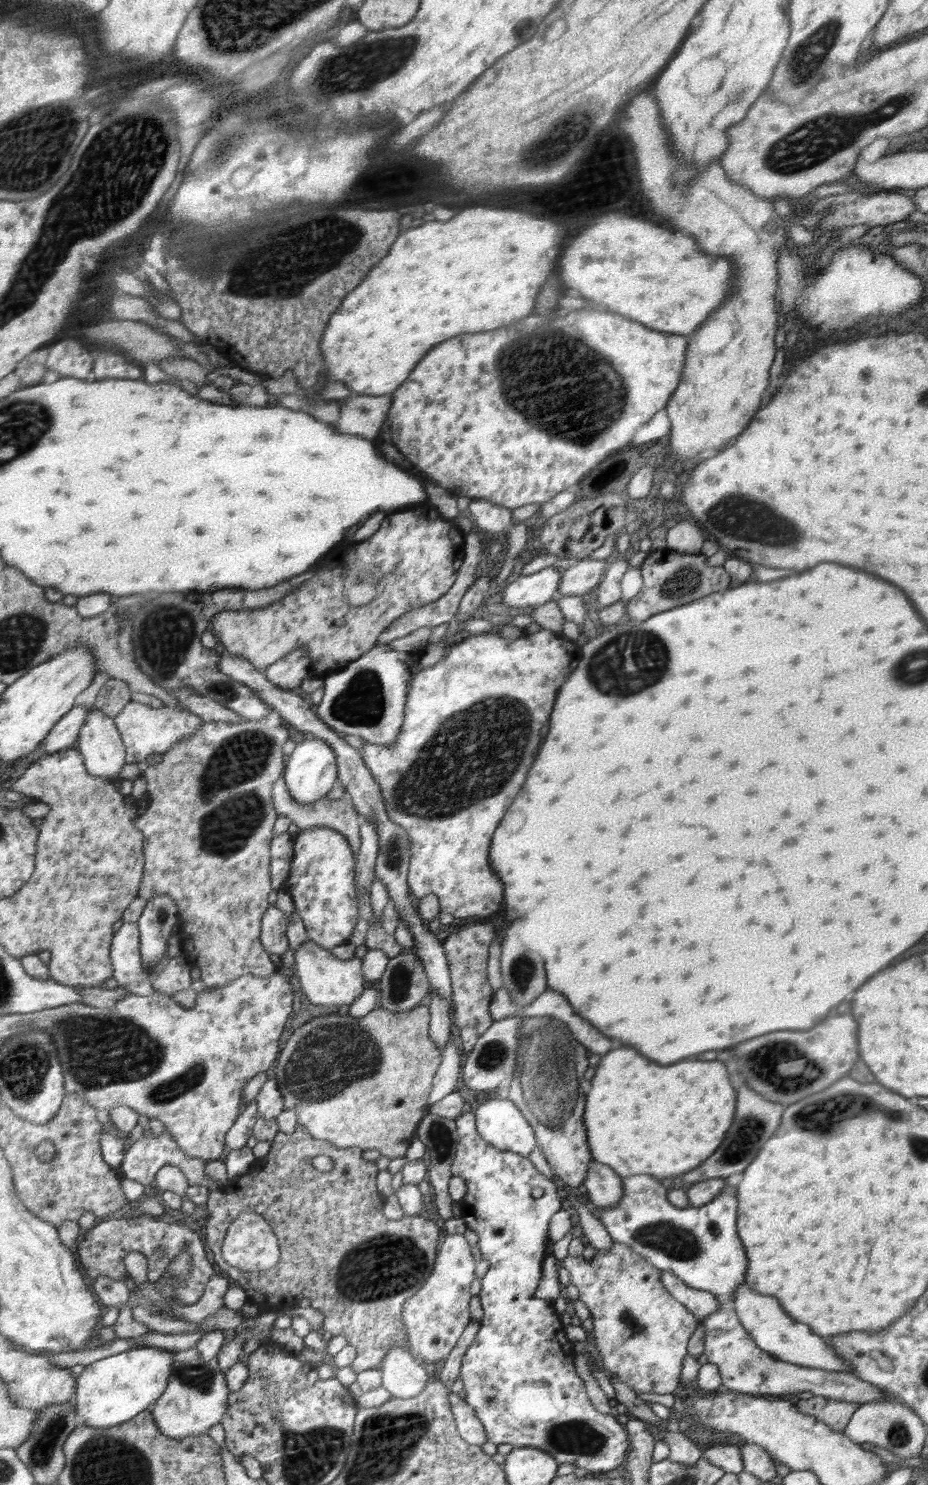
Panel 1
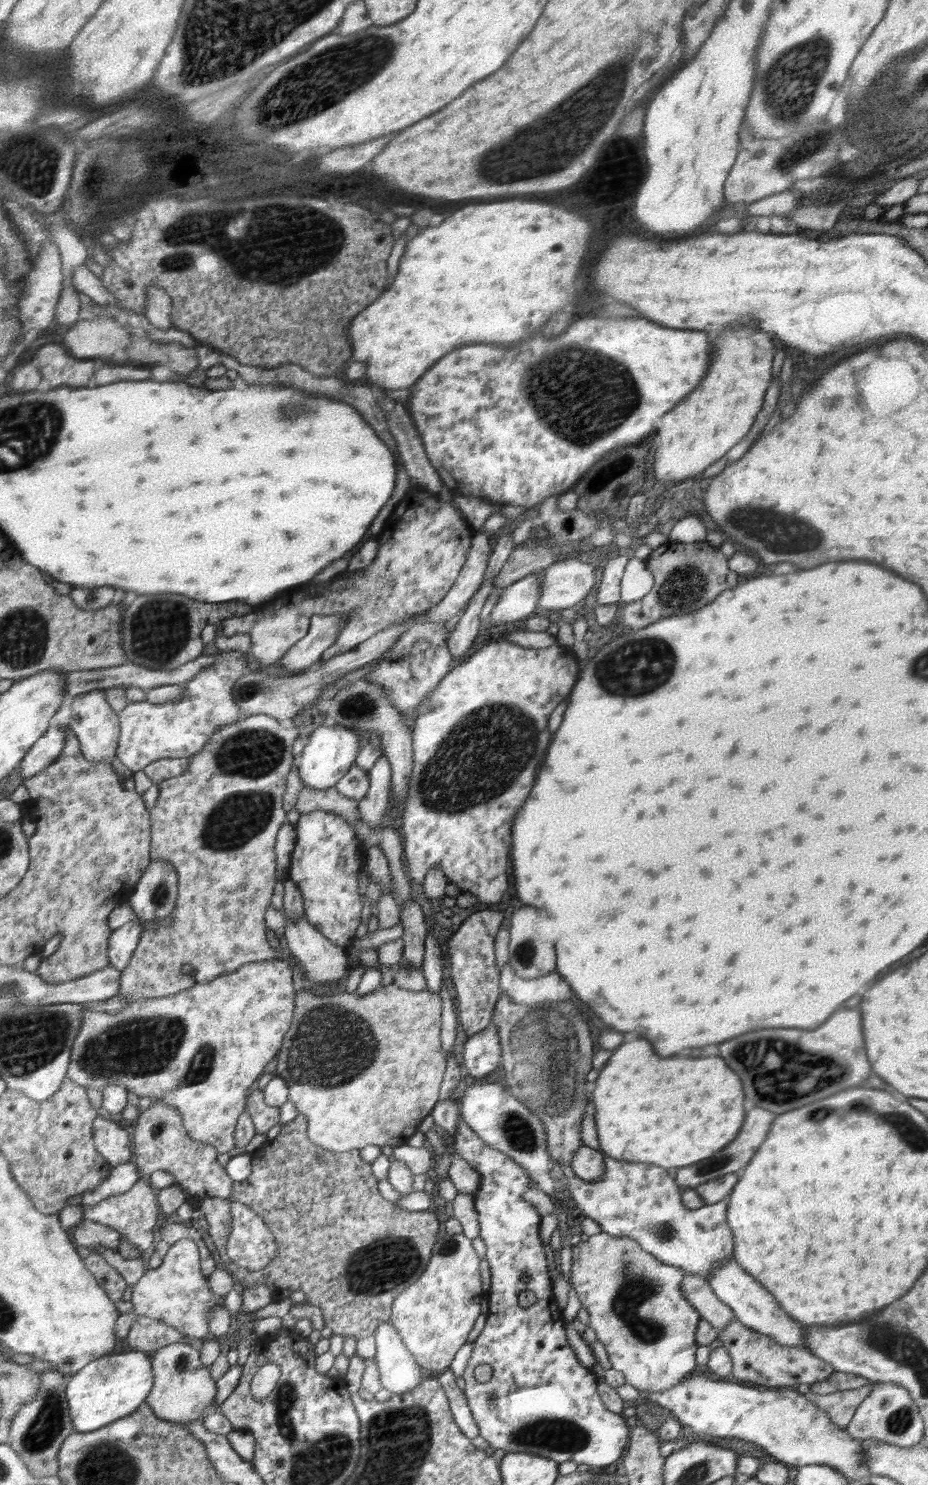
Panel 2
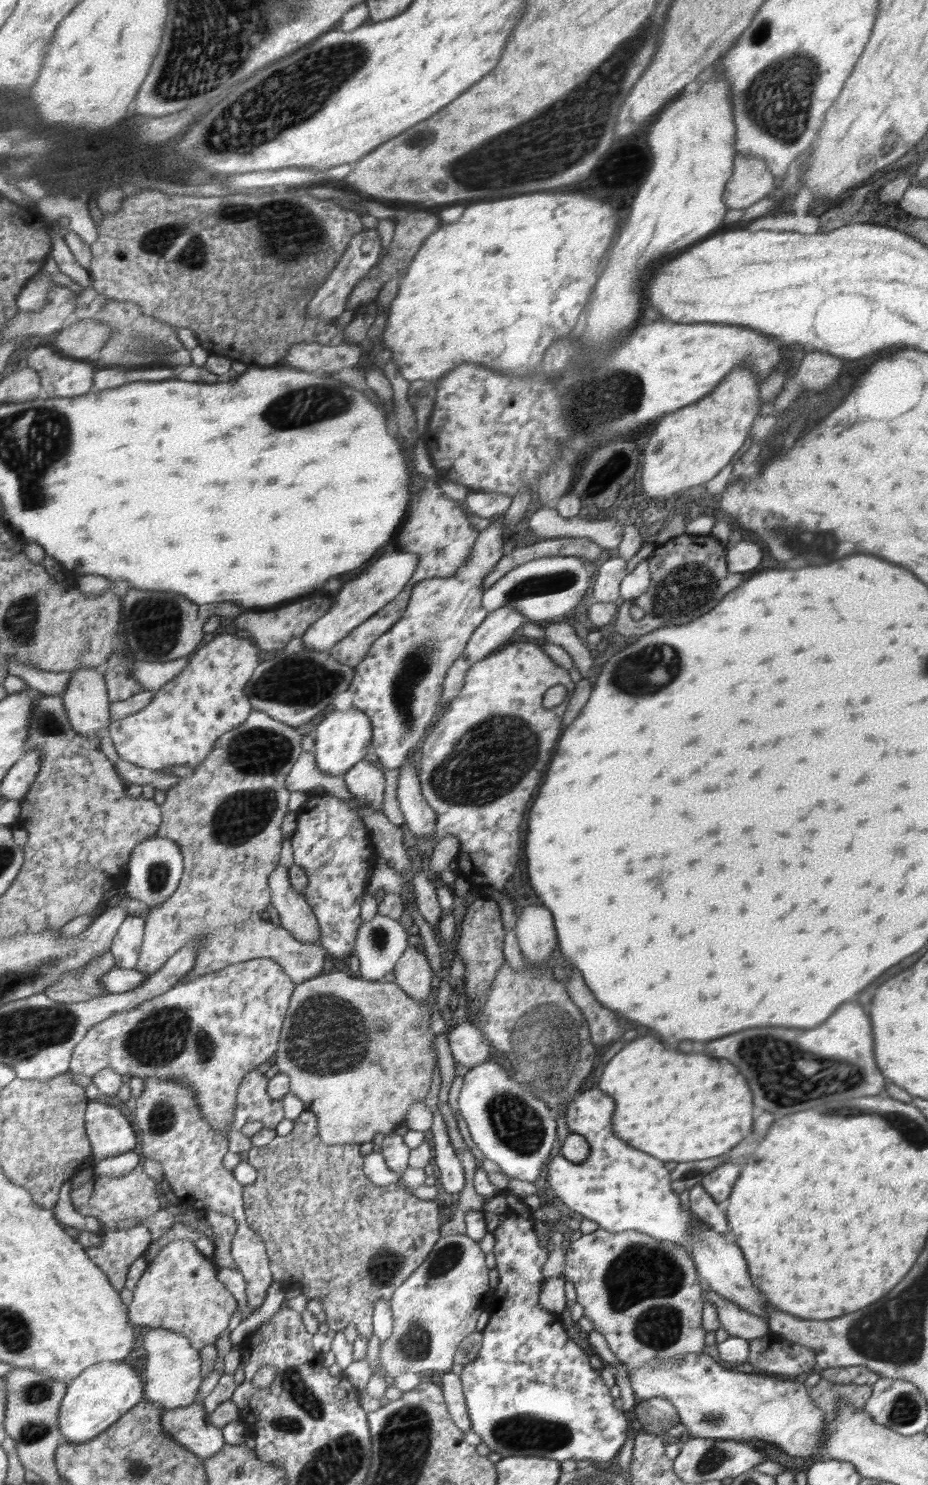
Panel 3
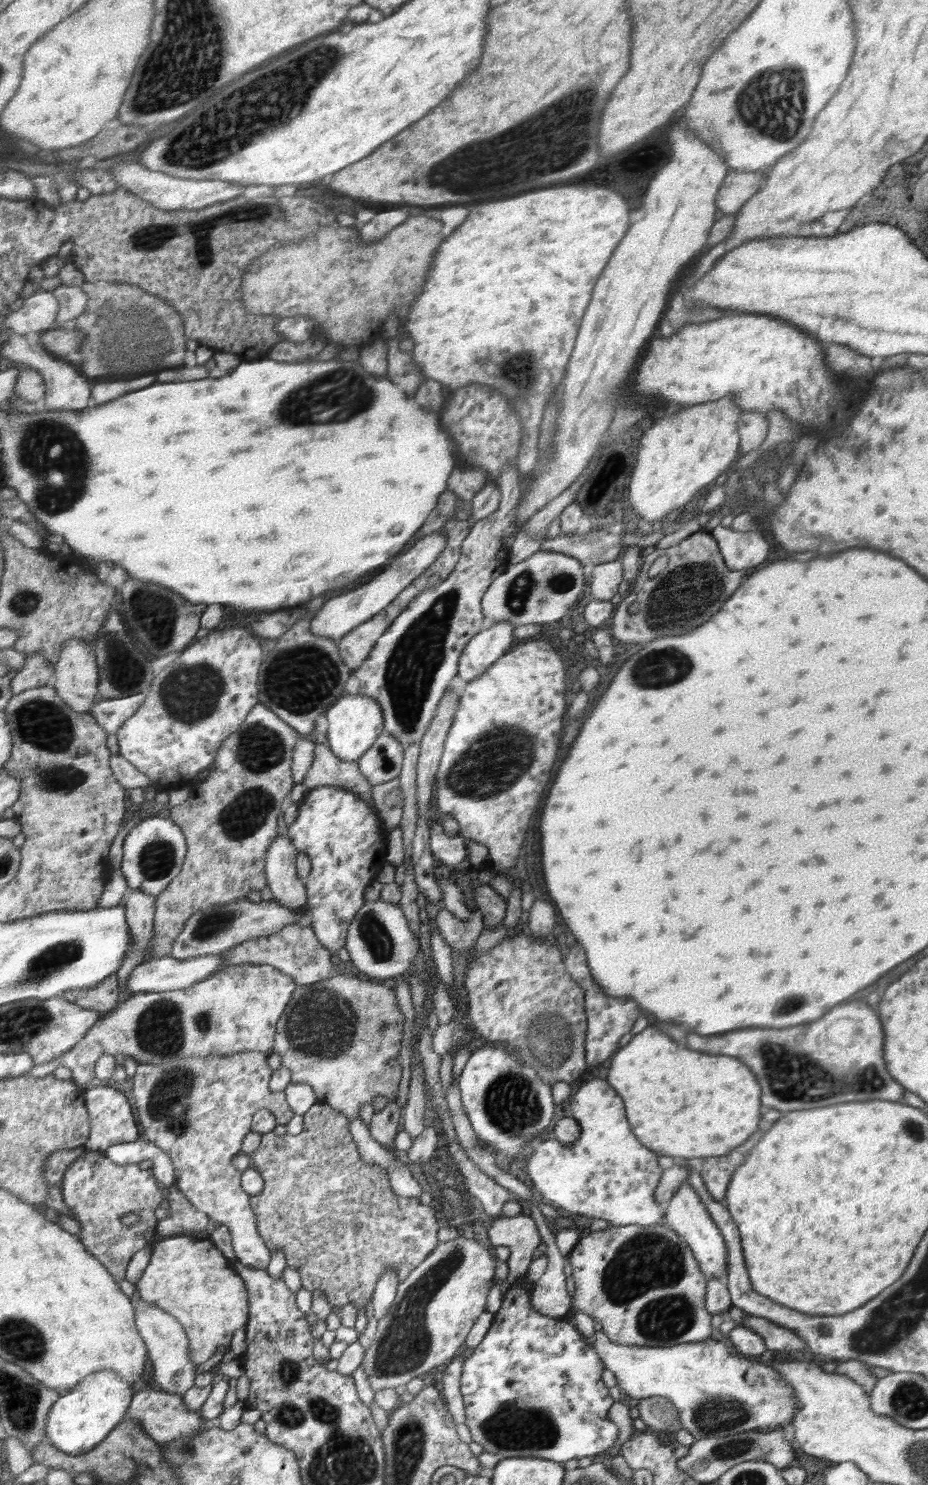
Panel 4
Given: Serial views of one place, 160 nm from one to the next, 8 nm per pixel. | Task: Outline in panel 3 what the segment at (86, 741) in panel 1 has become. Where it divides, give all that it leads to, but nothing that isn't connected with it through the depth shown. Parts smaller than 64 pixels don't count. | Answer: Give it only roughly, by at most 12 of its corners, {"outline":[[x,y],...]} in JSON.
{"outline":[[75,668],[61,695],[84,738],[111,723],[105,676]]}

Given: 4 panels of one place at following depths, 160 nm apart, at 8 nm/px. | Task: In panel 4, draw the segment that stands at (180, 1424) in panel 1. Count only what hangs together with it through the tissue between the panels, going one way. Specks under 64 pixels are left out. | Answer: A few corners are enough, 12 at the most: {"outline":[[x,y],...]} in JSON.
{"outline":[[134,1297],[136,1326],[149,1346],[153,1380],[183,1395],[197,1365],[177,1318]]}

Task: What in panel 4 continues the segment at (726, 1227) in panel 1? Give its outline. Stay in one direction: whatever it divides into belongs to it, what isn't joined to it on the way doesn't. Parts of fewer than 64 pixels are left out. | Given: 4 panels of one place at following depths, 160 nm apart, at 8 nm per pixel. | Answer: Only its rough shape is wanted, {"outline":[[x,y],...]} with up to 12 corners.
{"outline":[[594,1079],[569,1100],[580,1136],[546,1133],[529,1185],[566,1214],[664,1223],[663,1169],[623,1097]]}

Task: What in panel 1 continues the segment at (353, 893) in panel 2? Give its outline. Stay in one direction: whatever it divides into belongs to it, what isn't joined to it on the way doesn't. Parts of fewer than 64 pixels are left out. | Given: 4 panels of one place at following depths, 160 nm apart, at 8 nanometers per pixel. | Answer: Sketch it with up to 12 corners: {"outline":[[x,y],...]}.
{"outline":[[327,826],[294,836],[288,878],[307,938],[328,951],[358,922],[354,860]]}

